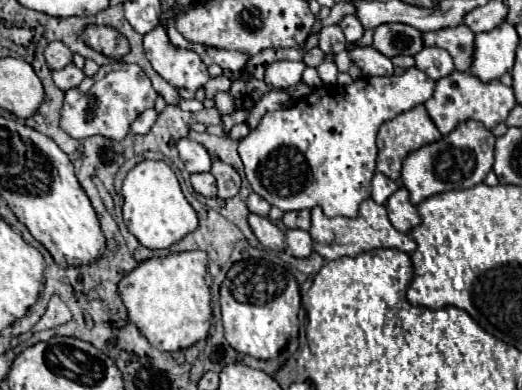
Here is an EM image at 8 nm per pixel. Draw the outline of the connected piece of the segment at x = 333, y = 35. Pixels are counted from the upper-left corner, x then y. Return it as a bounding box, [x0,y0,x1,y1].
[319,24,345,54]

